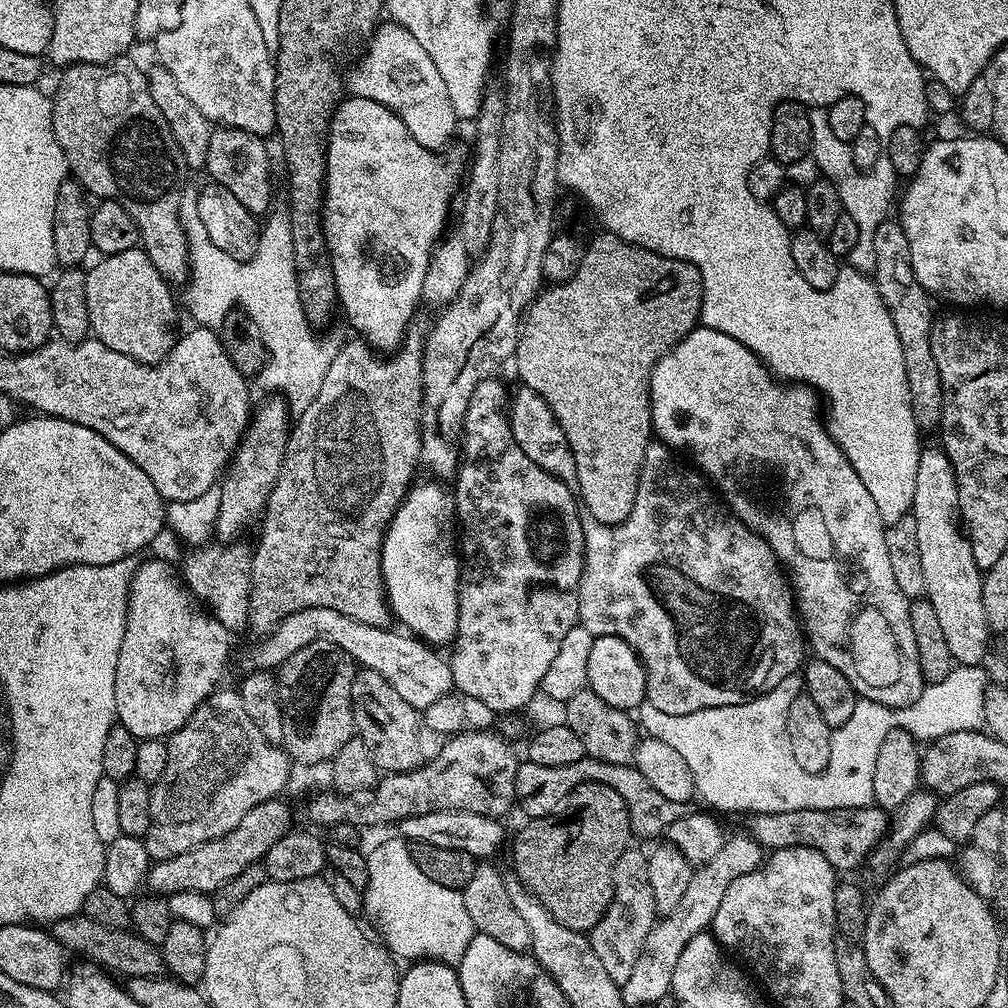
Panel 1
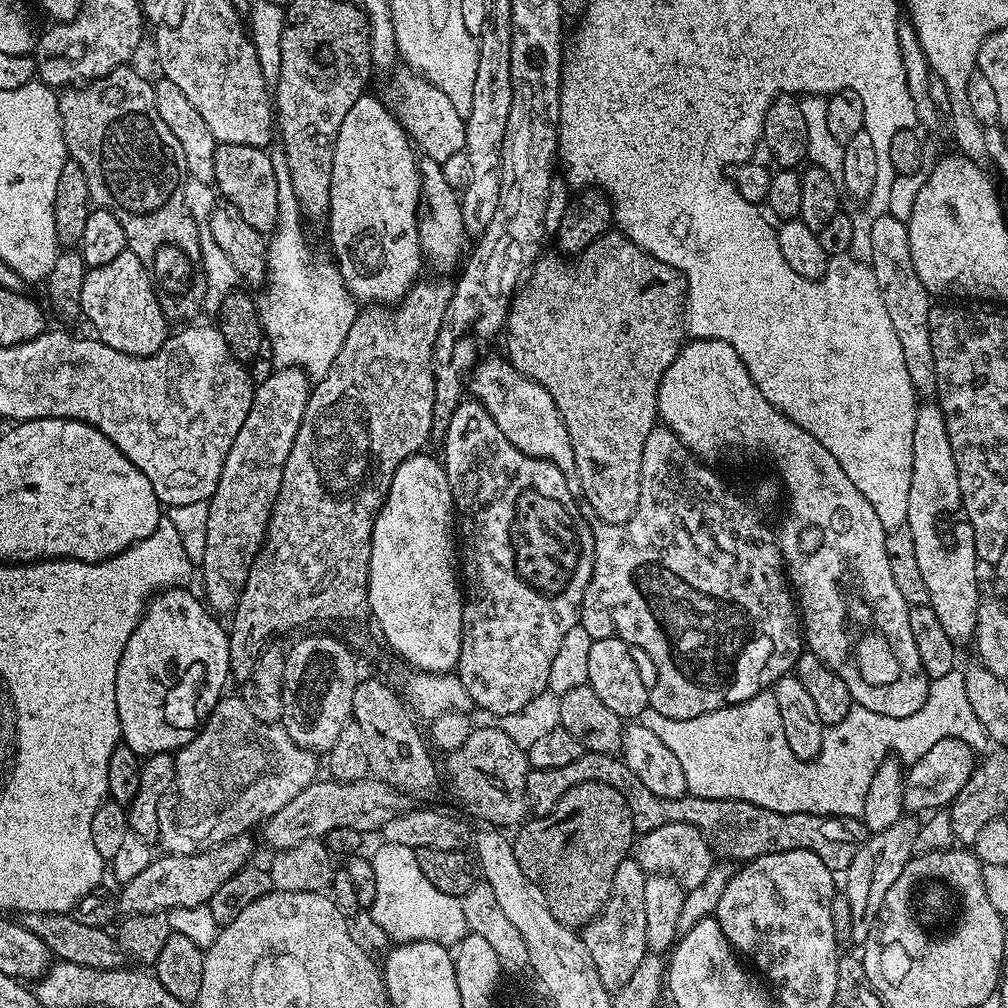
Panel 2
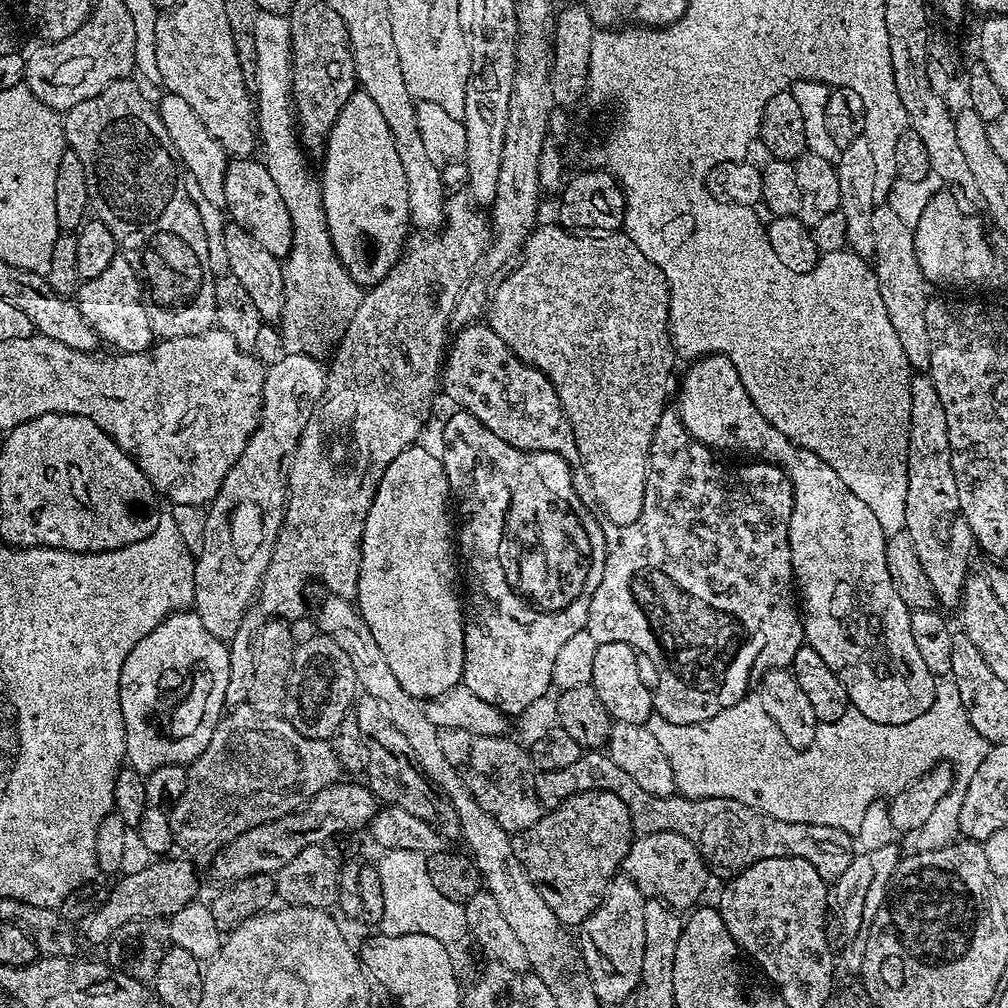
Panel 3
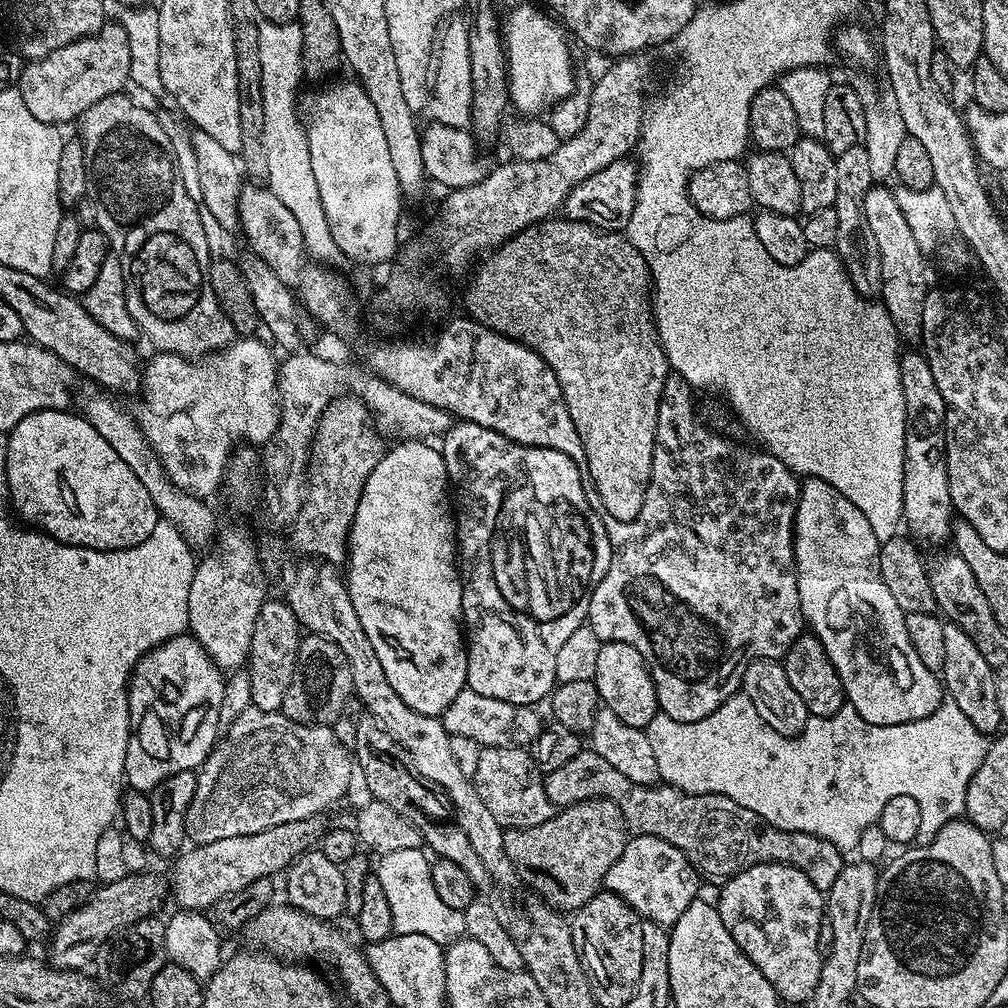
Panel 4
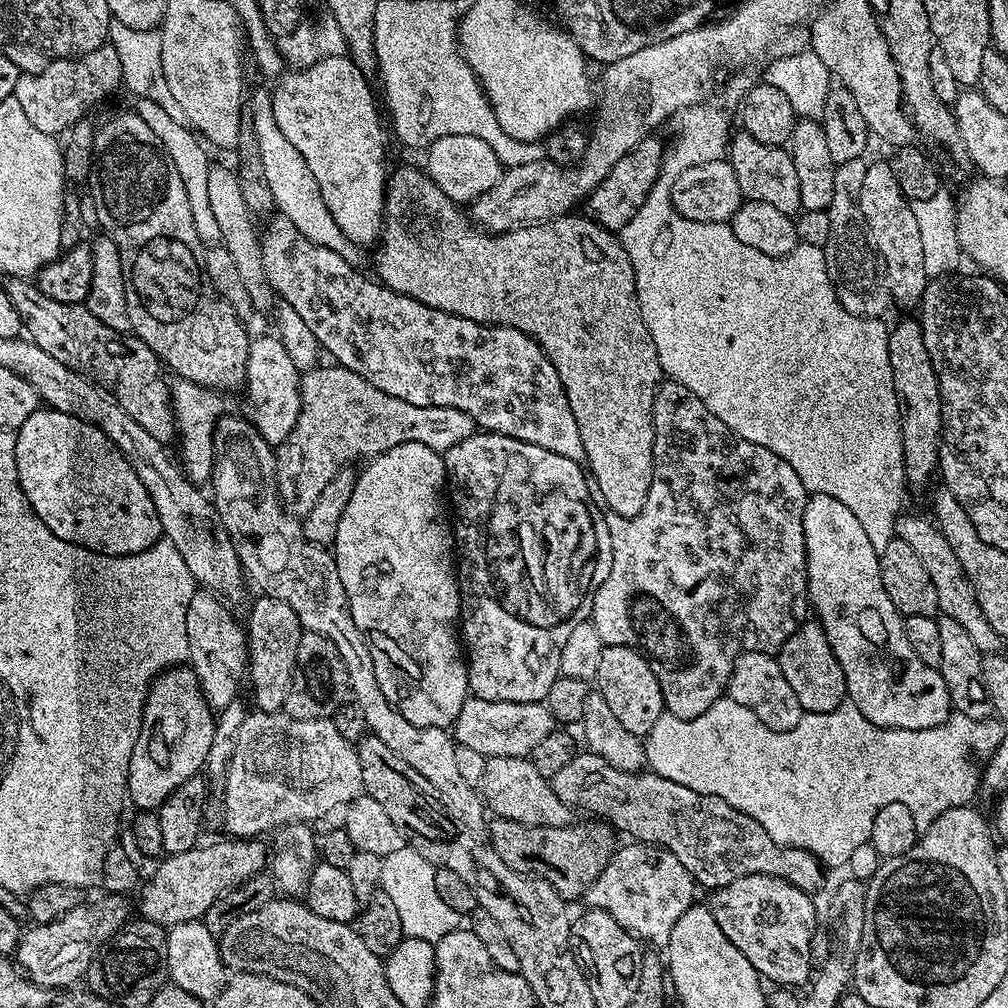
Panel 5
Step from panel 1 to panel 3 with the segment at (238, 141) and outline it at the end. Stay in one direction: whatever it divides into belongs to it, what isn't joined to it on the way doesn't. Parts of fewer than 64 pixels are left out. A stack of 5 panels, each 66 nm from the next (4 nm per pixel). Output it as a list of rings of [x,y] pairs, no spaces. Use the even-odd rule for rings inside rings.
[[[232,158],[228,161],[228,169],[226,170],[226,202],[224,203],[226,212],[229,212],[231,223],[236,224],[242,230],[246,230],[246,234],[250,234],[250,238],[254,238],[254,242],[259,244],[266,250],[270,250],[270,254],[274,254],[277,258],[284,258],[292,249],[292,228],[290,213],[286,210],[286,205],[282,202],[282,197],[278,194],[278,189],[270,176],[270,170],[264,162],[256,158]]]

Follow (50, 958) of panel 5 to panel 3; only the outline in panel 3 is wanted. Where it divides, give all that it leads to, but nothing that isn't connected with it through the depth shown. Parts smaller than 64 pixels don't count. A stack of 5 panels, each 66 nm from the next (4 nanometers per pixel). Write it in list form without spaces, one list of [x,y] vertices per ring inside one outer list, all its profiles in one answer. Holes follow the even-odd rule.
[[[156,858],[138,874],[121,875],[120,881],[110,888],[99,909],[87,917],[88,924],[82,928],[82,936],[92,944],[107,945],[126,922],[135,920],[163,920],[182,910],[182,906],[193,903],[197,899],[196,891],[200,888],[200,880],[196,877],[196,868],[188,860],[168,860],[172,858]]]

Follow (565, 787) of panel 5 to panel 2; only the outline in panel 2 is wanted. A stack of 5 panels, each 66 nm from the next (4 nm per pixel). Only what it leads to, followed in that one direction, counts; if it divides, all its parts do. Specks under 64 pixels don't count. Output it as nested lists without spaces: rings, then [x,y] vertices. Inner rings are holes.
[[[585,752],[582,758],[566,766],[557,766],[554,770],[532,768],[526,778],[529,809],[536,816],[552,812],[554,806],[558,806],[562,794],[582,782],[606,782],[606,786],[614,786],[614,790],[626,798],[626,806],[630,806],[637,833],[658,830],[658,826],[674,822],[686,822],[703,832],[713,853],[728,862],[747,862],[766,854],[778,854],[782,850],[810,850],[810,854],[818,854],[818,858],[826,862],[829,870],[840,874],[848,869],[854,854],[858,854],[866,839],[864,824],[850,816],[782,814],[778,810],[754,806],[745,800],[711,800],[691,794],[673,800],[658,798],[658,794],[646,790],[646,786],[638,782],[634,770],[630,770],[630,766],[626,766],[619,755],[607,756],[601,752]]]

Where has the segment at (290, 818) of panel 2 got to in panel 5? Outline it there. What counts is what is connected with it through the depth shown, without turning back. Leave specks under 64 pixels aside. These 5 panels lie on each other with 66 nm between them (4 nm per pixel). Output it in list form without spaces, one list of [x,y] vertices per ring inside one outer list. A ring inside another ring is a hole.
[[[224,839],[228,840],[220,840],[217,844],[204,842],[182,854],[165,855],[153,870],[152,877],[149,880],[147,877],[139,889],[139,915],[161,926],[200,920],[219,896],[265,871],[270,860],[270,848],[265,841],[263,844],[263,839]]]

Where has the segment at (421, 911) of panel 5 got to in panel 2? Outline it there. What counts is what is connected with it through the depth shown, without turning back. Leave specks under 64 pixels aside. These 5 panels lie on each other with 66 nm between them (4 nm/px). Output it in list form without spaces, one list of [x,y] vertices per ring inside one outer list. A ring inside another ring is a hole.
[[[381,843],[381,848],[376,853],[371,853],[370,859],[374,866],[374,882],[376,892],[374,902],[370,909],[372,920],[392,939],[392,942],[409,944],[419,940],[438,942],[445,946],[456,946],[465,935],[469,933],[466,914],[462,914],[462,902],[460,897],[442,894],[426,874],[422,874],[422,866],[418,866],[416,849],[410,846],[398,846],[397,844]]]

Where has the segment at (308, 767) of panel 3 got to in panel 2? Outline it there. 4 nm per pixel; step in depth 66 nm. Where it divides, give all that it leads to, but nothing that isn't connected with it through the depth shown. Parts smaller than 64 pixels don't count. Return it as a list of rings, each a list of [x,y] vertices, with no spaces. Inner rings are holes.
[[[225,695],[216,705],[214,710],[208,716],[208,719],[200,725],[196,736],[191,742],[175,753],[176,758],[176,773],[174,774],[174,782],[172,788],[162,798],[162,802],[158,802],[158,841],[159,847],[165,853],[173,856],[185,856],[191,852],[199,852],[203,849],[212,847],[213,844],[223,844],[225,840],[231,840],[233,836],[238,836],[247,833],[248,828],[263,825],[264,821],[268,820],[274,814],[278,814],[278,810],[282,810],[282,806],[286,806],[286,802],[290,802],[290,798],[295,798],[299,792],[306,786],[310,786],[312,781],[317,779],[316,760],[317,753],[300,748],[294,742],[294,738],[290,738],[290,734],[280,724],[264,724],[258,718],[254,718],[254,714],[250,714],[250,710],[246,710],[243,699],[239,695]]]

